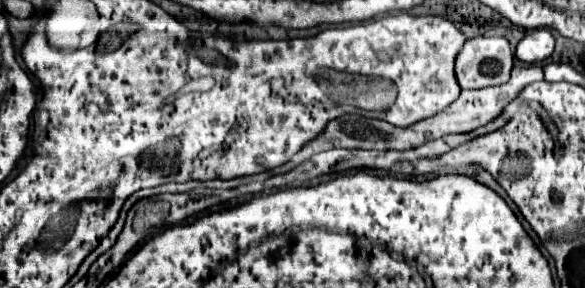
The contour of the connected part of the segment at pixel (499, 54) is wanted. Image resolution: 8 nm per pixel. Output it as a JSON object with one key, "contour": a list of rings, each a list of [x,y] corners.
{"contour":[[[477,36],[463,44],[455,60],[455,76],[461,88],[497,86],[509,80],[513,52],[505,38]]]}

